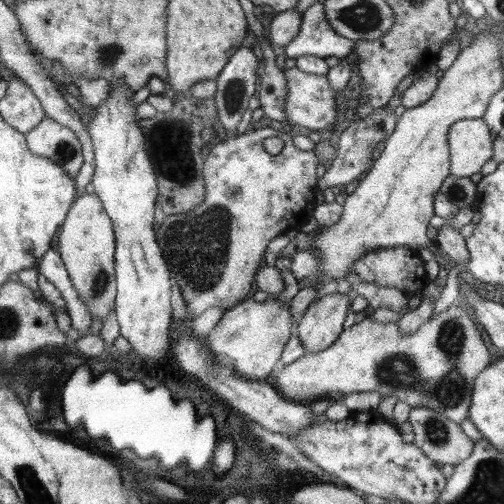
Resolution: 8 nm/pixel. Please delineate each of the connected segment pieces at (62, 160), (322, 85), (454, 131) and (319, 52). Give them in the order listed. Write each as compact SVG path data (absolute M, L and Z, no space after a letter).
M46 116L25 134L25 139L32 154L56 162L70 178L78 175L83 163L83 150L70 128Z
M298 67L290 68L285 71L286 84L288 84L288 95L286 95L286 103L284 103L284 114L288 118L288 123L296 126L308 128L311 131L318 132L318 130L326 130L329 134L328 128L336 122L336 92L330 88L327 75L318 76L318 74L308 74Z
M460 119L448 129L450 175L471 177L480 172L483 164L492 158L492 138L488 125L482 119Z
M316 1L308 5L301 15L301 24L296 38L285 46L287 58L300 56L328 56L344 59L352 54L356 41L334 33L326 23L324 6Z

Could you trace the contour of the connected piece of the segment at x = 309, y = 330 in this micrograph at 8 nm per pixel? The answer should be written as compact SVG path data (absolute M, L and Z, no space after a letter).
M324 295L304 311L297 323L296 334L309 352L326 350L344 330L344 320L350 308L350 295Z

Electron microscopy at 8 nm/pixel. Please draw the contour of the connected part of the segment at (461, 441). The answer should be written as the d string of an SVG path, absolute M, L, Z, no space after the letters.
M411 408L408 420L414 428L415 438L413 444L439 466L446 463L457 466L470 457L470 453L472 453L474 448L474 442L466 437L466 434L464 434L458 424L452 422L444 414L428 408Z

